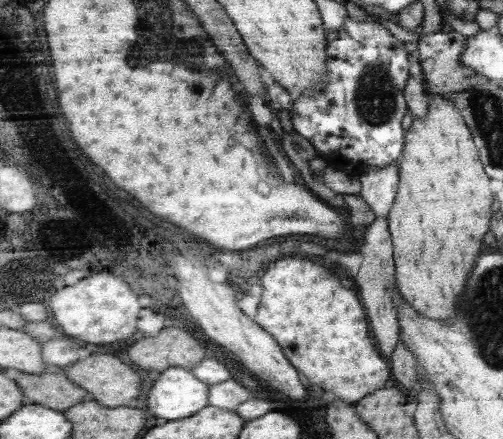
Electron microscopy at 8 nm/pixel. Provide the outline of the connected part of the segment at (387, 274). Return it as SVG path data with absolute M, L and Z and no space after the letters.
M387 215L376 217L367 226L358 251L362 256L362 265L354 281L360 289L360 297L364 297L364 305L368 305L368 321L372 321L372 331L376 333L376 343L380 345L380 353L384 353L384 357L390 357L390 353L394 351L398 343L398 333L401 333L401 327L398 325L398 317L394 309L395 262L393 261L393 245Z

